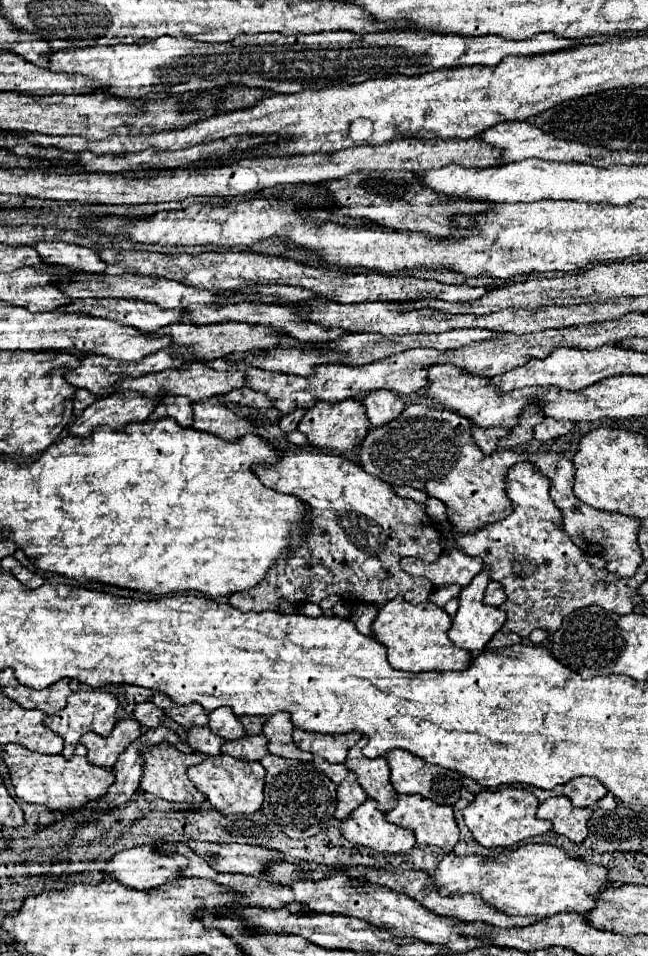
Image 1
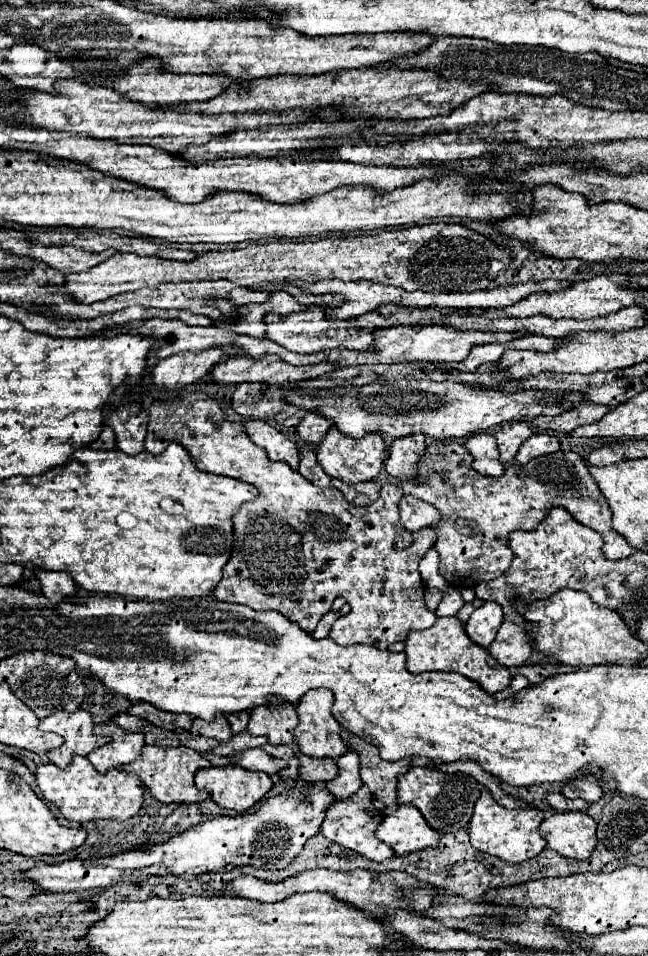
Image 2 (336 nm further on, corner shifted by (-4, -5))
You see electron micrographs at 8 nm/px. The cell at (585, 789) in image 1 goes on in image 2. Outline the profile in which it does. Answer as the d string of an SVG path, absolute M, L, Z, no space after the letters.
M586 774L582 778L576 778L576 780L568 782L568 784L564 784L562 794L566 798L582 798L586 802L598 802L600 796L602 796L602 788L600 788L596 776Z

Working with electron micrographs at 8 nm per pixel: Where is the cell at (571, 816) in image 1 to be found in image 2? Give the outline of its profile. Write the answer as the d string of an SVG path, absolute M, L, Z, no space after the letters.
M558 812L546 816L546 820L540 826L540 834L548 842L548 848L556 850L558 854L566 858L584 860L594 852L596 846L596 822L586 812Z

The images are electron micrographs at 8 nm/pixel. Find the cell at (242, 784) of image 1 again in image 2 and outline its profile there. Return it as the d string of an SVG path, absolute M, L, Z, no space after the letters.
M240 766L202 768L196 772L194 782L198 788L206 788L218 806L234 812L250 810L270 792L274 784L268 774L250 772Z

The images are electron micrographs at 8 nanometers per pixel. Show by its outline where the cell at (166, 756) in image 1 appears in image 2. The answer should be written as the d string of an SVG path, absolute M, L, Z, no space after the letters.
M144 746L142 754L136 762L122 766L120 770L124 772L134 772L140 776L140 780L146 784L146 788L152 792L152 796L160 802L184 802L184 804L192 804L192 802L202 802L210 796L208 790L198 790L194 786L194 774L200 768L210 766L210 762L200 756L196 750L186 748L186 746L176 746L176 748L162 748L162 746Z

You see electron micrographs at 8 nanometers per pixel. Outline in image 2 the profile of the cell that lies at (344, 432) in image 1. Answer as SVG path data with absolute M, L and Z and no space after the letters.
M332 426L324 436L324 440L320 442L320 446L316 448L316 458L328 476L340 478L346 484L356 484L356 482L368 482L378 478L382 464L386 460L386 448L388 446L380 434L370 434L370 436L366 434L362 440L356 440L344 436L338 428Z

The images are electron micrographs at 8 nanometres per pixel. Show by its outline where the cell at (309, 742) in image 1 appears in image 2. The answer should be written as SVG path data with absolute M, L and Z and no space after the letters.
M310 690L300 698L300 704L296 704L300 722L294 736L302 754L336 760L348 750L340 738L340 724L332 716L332 702L332 692Z

